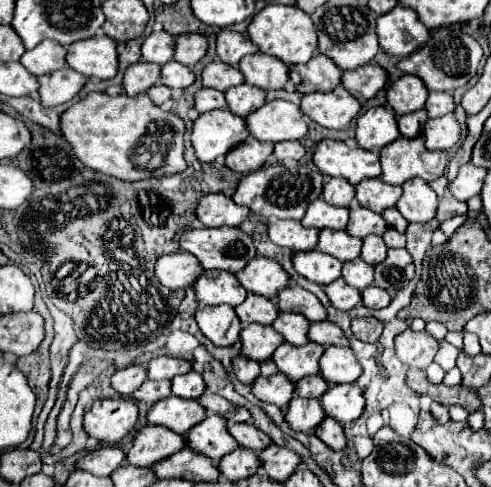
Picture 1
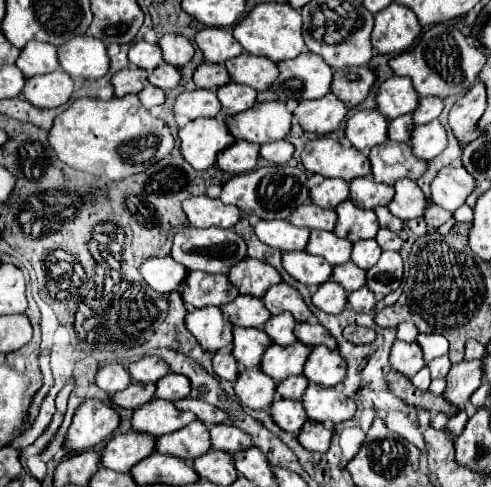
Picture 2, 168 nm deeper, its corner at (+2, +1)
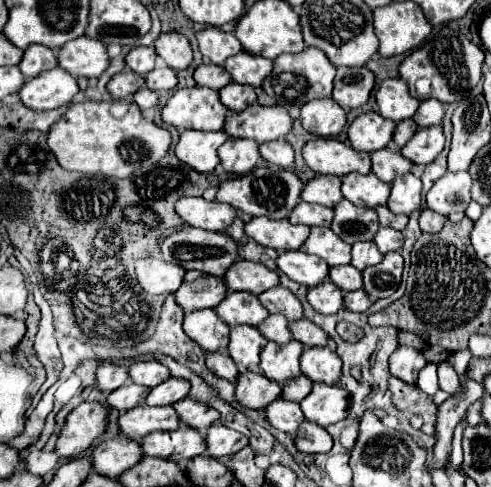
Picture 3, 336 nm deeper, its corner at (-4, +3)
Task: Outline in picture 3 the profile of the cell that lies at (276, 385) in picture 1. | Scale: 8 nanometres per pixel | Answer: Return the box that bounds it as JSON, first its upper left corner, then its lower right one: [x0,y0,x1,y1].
[235,370,281,410]

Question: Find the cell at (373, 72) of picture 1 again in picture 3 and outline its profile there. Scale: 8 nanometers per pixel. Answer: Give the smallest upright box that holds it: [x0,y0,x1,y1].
[333,66,375,110]

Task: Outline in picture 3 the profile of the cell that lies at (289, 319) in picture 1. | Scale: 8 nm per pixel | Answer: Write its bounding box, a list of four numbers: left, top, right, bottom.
[257,314,291,344]

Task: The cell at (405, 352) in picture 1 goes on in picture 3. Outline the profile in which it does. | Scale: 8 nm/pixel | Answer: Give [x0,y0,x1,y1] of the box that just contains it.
[389,346,427,384]

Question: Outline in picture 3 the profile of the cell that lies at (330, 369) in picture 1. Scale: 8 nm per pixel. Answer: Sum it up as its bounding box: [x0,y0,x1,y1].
[301,348,341,386]

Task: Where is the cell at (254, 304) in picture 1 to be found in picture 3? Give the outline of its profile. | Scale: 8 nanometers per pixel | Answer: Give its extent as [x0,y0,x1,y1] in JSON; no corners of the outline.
[215,292,269,326]

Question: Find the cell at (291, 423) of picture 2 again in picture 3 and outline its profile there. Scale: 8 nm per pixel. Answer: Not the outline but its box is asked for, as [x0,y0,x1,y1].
[263,398,305,436]

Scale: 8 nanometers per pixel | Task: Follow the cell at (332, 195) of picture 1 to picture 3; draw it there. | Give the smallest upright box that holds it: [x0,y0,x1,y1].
[301,176,343,208]

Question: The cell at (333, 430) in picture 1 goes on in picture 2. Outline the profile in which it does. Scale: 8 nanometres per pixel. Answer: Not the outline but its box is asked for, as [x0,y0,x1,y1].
[297,422,333,452]

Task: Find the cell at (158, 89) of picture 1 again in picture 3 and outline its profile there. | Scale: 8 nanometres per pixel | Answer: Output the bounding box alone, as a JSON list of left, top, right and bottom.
[133,88,159,110]

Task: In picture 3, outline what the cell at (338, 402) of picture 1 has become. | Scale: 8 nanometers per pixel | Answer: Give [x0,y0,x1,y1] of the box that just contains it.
[299,384,343,426]

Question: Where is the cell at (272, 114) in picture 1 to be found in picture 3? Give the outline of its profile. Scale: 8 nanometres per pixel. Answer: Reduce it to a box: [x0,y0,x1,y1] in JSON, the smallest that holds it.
[225,104,293,144]

